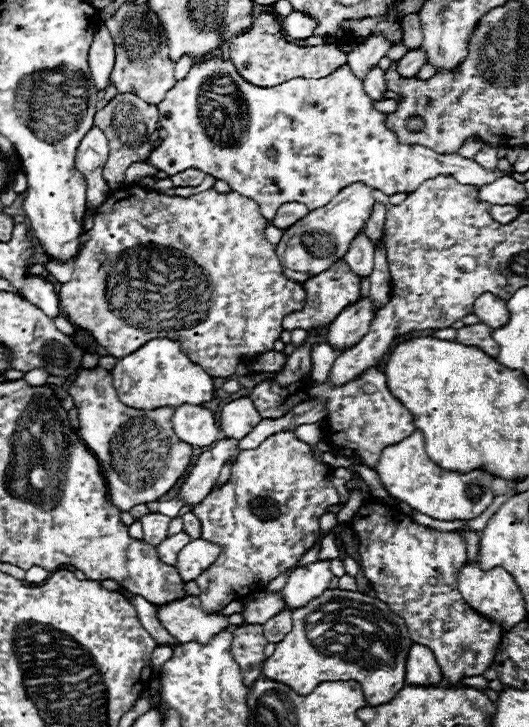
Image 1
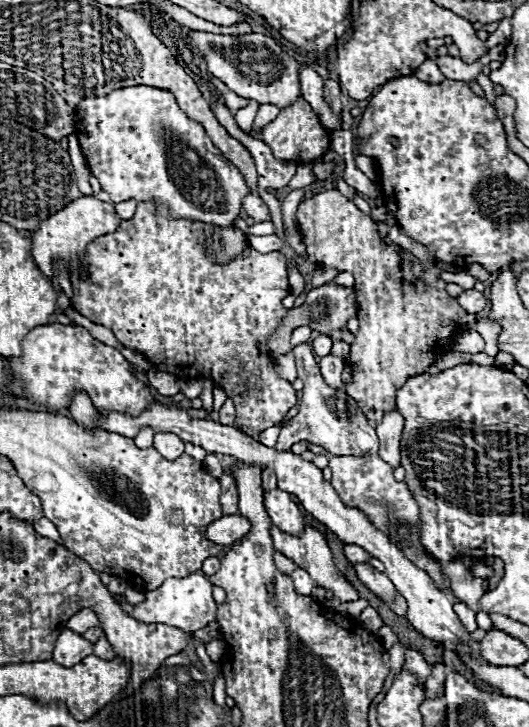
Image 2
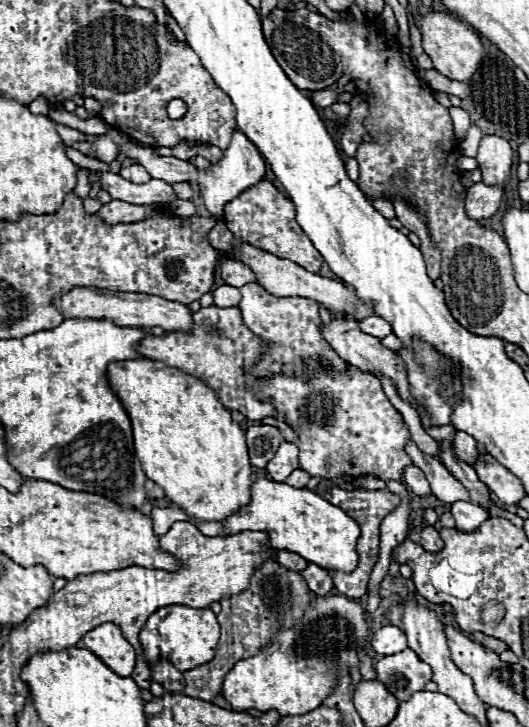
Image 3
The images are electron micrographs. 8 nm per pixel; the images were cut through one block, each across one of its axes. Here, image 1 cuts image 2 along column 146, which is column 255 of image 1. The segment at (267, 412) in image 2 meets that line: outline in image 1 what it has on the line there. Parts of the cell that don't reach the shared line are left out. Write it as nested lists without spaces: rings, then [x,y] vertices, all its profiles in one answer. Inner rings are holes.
[[[124,186],[124,188],[116,190],[116,192],[112,192],[108,196],[108,200],[104,200],[104,204],[100,204],[100,208],[96,208],[94,228],[80,236],[80,242],[84,244],[84,248],[80,250],[80,256],[74,262],[72,278],[60,286],[60,308],[62,308],[62,314],[74,326],[80,326],[82,330],[86,330],[114,358],[122,358],[122,356],[132,354],[136,348],[140,348],[148,340],[170,338],[170,340],[178,340],[182,352],[190,360],[196,360],[196,364],[200,364],[210,376],[228,378],[228,376],[232,376],[236,372],[236,366],[240,362],[254,360],[258,354],[270,352],[274,342],[280,338],[280,334],[284,330],[282,328],[284,316],[302,310],[304,302],[306,302],[306,292],[304,292],[302,284],[296,284],[296,282],[292,282],[292,280],[288,280],[284,276],[282,264],[280,264],[280,260],[276,256],[276,248],[266,240],[266,234],[264,234],[266,232],[266,224],[268,224],[268,220],[262,218],[260,210],[258,210],[258,204],[252,198],[240,196],[234,190],[230,190],[226,194],[220,194],[218,190],[208,188],[204,192],[198,192],[198,194],[192,194],[188,198],[182,198],[182,196],[158,194],[154,190],[146,190],[146,188],[140,188],[140,186]]]

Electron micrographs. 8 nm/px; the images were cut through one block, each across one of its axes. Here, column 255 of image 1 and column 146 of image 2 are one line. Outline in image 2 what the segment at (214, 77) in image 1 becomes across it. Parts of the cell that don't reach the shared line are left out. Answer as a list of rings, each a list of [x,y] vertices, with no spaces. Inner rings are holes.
[[[140,84],[112,90],[106,96],[82,98],[74,110],[74,124],[78,142],[92,174],[100,180],[102,190],[110,194],[114,204],[130,198],[138,202],[158,198],[168,204],[174,218],[190,218],[216,226],[232,226],[232,222],[240,214],[244,196],[252,192],[246,186],[240,170],[214,146],[202,124],[190,120],[178,108],[174,94],[168,90]]]

